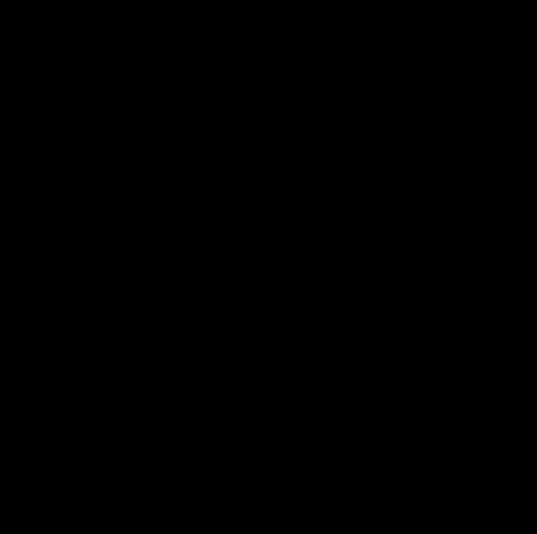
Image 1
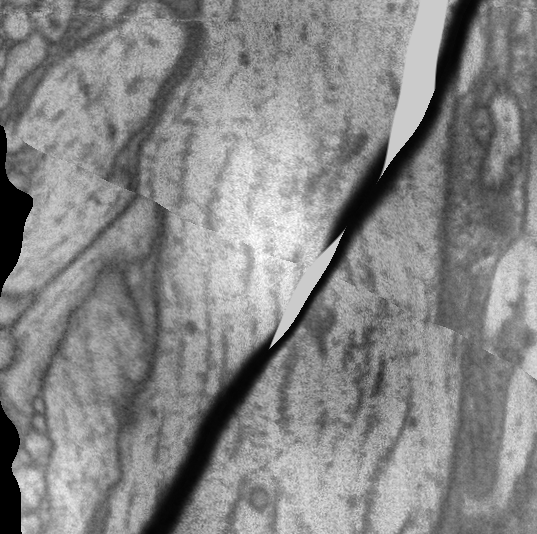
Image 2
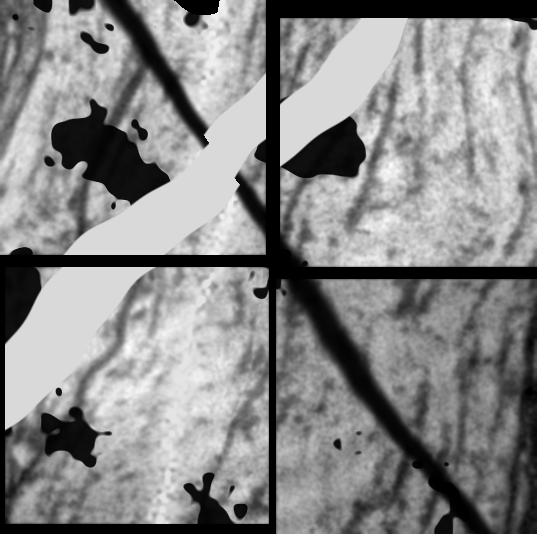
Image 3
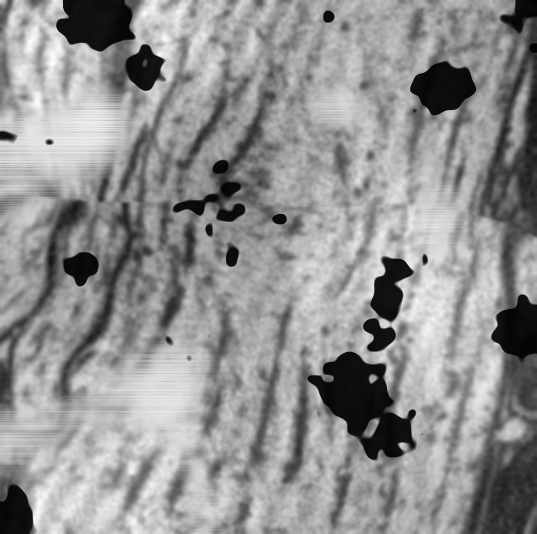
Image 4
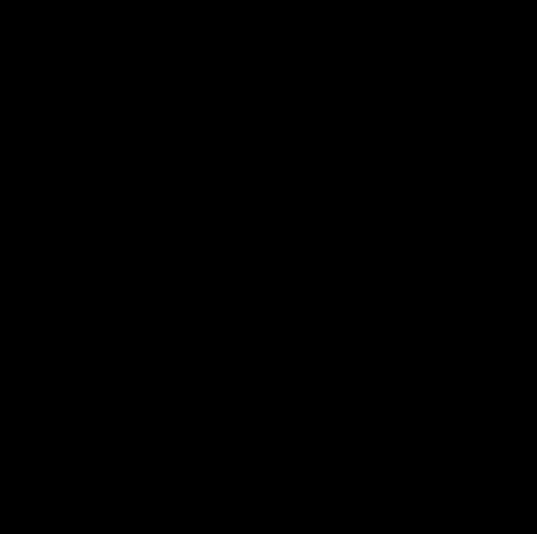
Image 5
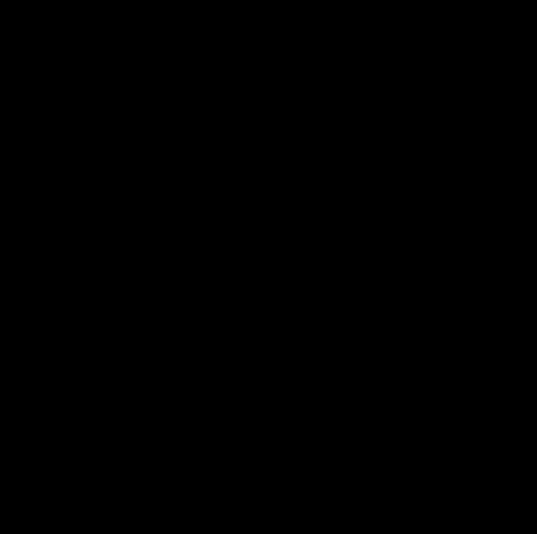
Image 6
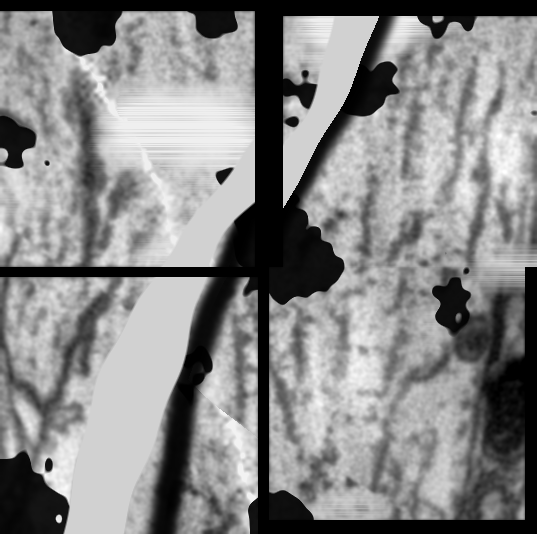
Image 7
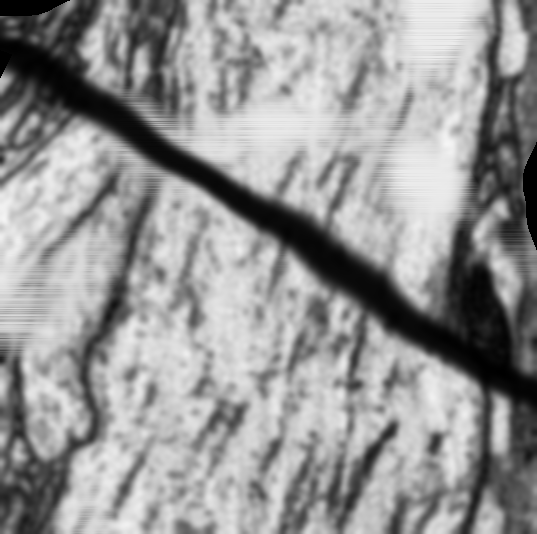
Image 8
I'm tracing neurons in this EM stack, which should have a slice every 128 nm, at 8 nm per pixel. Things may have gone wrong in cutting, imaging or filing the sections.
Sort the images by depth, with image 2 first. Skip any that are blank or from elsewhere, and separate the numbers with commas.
2, 8, 4, 3, 7

